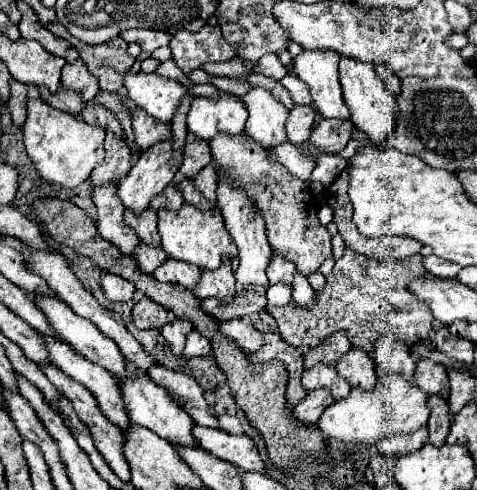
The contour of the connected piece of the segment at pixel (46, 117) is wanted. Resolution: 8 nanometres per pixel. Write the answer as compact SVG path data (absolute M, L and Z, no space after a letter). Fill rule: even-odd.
M28 100L28 118L22 126L26 152L38 170L38 174L50 184L60 184L62 188L76 188L86 182L94 168L104 162L104 130L100 126L90 126L74 116L54 110L52 106L38 100Z

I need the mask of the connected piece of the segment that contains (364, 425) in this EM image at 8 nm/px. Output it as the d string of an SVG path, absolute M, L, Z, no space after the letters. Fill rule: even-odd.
M378 378L376 388L370 392L352 390L348 398L328 406L328 410L318 420L316 428L324 434L326 440L336 438L342 444L366 444L372 446L382 438L392 434L412 434L428 422L426 394L418 390L414 382L402 382L402 378Z

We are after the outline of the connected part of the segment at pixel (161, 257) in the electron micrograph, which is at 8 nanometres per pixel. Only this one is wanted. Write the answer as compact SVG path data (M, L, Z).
M138 246L134 260L138 262L138 268L144 274L154 274L154 270L158 266L162 266L166 262L166 252L162 248L154 248L154 246Z

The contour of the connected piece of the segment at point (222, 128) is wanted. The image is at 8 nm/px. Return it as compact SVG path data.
M232 94L220 98L194 98L188 112L188 132L210 142L218 132L236 136L242 134L246 108Z

